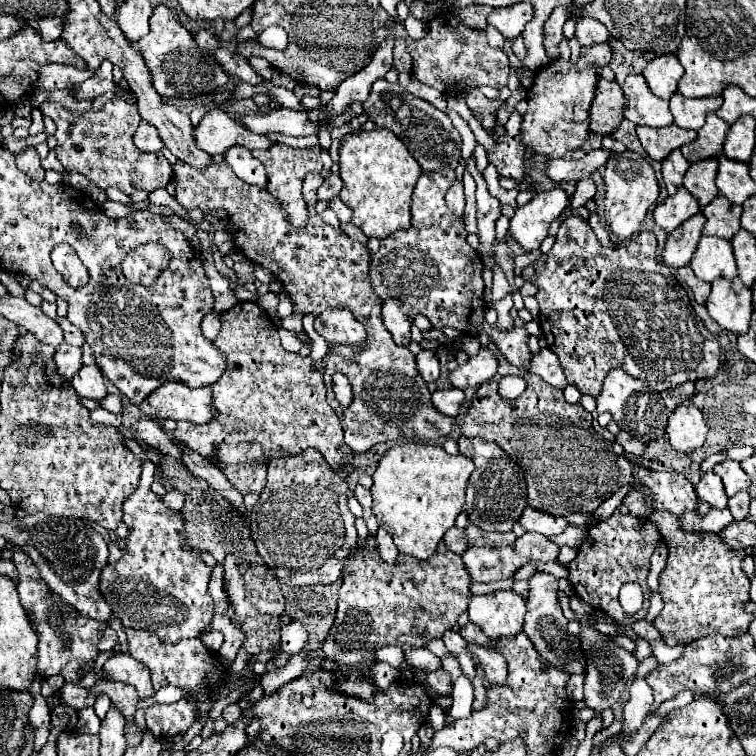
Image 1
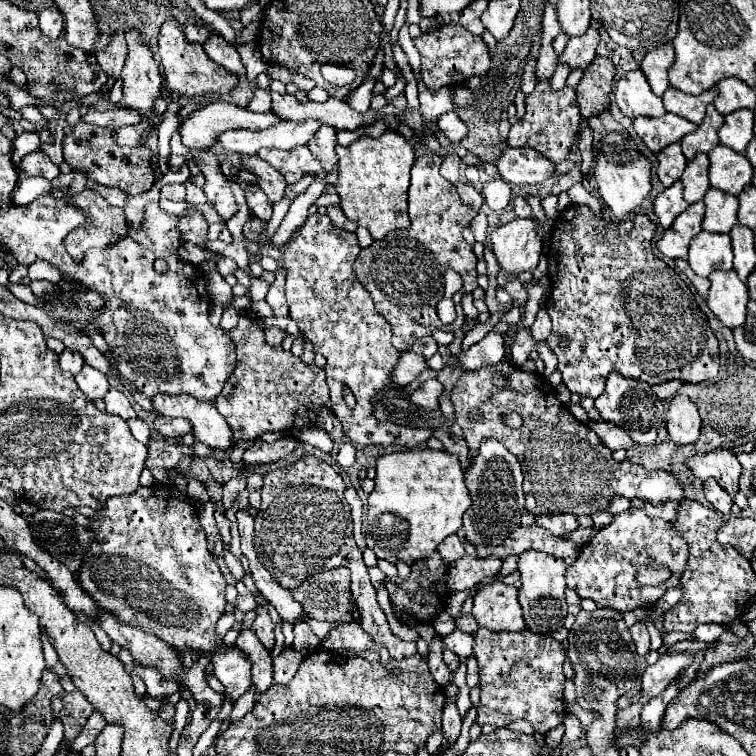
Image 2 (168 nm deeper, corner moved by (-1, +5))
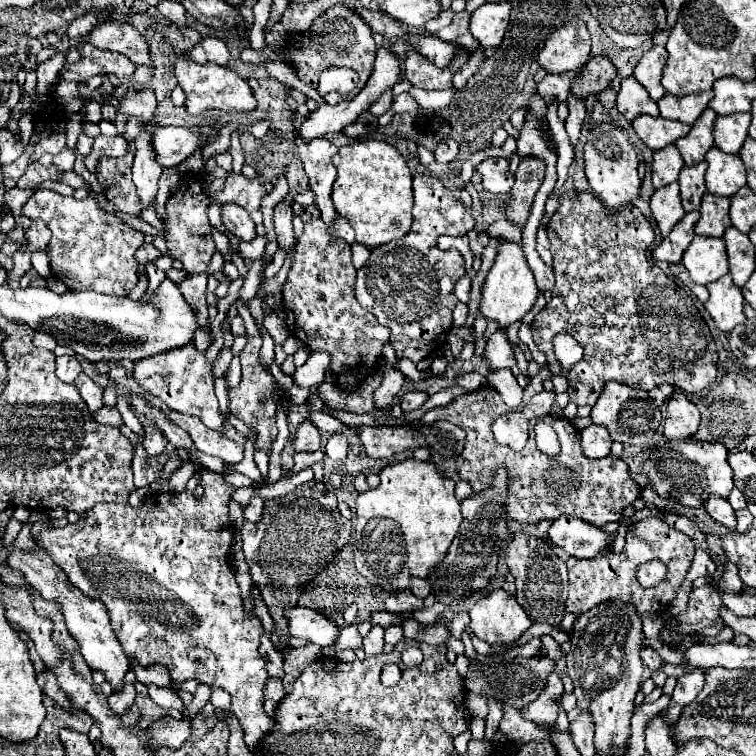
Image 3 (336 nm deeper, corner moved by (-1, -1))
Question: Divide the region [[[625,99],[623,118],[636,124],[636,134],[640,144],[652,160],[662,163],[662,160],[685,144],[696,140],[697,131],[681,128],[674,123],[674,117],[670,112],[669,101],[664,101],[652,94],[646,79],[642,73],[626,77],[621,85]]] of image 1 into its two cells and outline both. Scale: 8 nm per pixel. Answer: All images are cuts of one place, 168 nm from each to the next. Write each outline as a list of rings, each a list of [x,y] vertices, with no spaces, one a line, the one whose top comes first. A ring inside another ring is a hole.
[[[642,73],[626,77],[621,85],[625,99],[623,118],[632,124],[660,128],[674,123],[669,101],[652,94]]]
[[[675,123],[660,128],[636,125],[636,134],[647,156],[660,163],[670,152],[693,142],[697,137],[697,131],[681,128]]]

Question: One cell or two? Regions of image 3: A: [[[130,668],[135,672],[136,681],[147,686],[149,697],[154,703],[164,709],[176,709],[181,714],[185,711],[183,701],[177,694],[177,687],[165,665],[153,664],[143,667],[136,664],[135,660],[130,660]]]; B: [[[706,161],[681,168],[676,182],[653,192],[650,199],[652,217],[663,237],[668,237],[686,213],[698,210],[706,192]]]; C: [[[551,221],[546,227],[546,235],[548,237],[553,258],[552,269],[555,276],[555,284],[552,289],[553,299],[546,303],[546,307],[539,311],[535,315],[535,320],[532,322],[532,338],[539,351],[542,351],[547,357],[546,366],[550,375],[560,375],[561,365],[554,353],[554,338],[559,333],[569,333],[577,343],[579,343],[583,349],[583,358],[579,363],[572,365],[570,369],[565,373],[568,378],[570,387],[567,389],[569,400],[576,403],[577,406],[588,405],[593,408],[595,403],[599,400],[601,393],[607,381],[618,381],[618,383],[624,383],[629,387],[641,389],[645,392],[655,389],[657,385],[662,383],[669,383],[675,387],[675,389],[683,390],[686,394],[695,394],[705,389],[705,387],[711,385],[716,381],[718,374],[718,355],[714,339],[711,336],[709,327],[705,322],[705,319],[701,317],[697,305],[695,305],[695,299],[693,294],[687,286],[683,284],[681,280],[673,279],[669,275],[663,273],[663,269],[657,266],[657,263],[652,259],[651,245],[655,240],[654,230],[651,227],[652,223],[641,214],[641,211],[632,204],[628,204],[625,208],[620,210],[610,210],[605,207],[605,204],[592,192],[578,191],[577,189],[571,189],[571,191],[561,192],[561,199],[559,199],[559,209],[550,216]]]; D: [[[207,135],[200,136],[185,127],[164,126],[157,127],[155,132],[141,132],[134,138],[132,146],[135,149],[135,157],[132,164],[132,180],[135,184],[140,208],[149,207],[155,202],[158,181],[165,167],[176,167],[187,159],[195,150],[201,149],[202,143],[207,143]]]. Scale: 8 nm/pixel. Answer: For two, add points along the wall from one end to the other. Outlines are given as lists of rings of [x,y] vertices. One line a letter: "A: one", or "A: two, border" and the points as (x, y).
A: two, border (146, 685), (152, 683), (159, 686), (175, 687)
B: two, border (676, 181), (679, 187), (680, 205), (685, 213)
C: one
D: two, border (152, 133), (152, 158), (162, 168)

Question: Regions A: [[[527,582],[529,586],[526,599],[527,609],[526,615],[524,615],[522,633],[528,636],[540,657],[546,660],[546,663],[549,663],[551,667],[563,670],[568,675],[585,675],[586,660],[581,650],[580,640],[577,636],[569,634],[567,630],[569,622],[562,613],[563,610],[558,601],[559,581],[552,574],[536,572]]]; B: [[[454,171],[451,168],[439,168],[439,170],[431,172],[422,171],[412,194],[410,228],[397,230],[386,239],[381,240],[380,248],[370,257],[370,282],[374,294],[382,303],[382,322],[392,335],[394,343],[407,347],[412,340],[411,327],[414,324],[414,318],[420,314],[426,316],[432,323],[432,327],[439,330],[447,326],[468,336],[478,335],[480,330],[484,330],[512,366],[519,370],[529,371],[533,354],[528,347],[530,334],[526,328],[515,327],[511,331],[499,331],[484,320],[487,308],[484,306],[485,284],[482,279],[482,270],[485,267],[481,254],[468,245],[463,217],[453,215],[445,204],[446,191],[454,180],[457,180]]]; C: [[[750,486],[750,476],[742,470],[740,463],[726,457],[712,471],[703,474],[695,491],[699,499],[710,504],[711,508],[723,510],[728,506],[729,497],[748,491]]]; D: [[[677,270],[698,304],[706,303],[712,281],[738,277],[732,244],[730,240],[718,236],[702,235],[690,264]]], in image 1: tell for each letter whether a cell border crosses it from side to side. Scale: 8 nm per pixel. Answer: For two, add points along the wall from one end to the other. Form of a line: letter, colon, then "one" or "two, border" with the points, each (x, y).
A: one
B: one
C: two, border (711, 471), (721, 480), (723, 490), (728, 497)
D: two, border (689, 264), (691, 270), (700, 279), (710, 283)

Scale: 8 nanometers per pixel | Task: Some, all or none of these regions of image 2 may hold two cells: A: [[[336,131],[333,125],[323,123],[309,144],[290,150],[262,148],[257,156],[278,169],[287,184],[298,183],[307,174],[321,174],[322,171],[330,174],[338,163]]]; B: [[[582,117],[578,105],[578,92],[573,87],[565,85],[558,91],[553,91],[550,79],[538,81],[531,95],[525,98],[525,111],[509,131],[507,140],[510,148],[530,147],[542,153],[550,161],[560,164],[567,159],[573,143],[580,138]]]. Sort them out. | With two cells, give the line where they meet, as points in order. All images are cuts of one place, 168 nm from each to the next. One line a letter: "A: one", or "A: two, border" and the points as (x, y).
A: two, border (309, 144), (310, 151), (318, 159), (323, 170)
B: one

